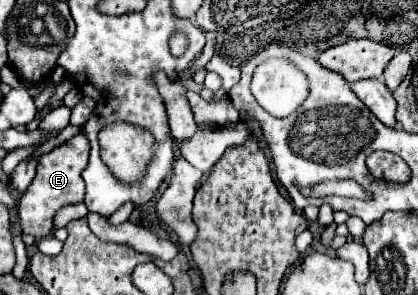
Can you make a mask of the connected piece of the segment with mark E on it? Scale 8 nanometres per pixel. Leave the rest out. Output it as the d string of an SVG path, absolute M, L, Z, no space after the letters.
M76 134L70 140L58 144L52 152L42 154L38 158L38 170L34 182L28 186L26 194L20 198L18 214L22 218L24 234L32 234L34 238L44 238L52 232L52 218L54 214L68 204L76 204L84 200L84 180L82 170L88 162L90 144L84 134Z

